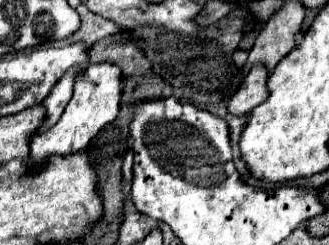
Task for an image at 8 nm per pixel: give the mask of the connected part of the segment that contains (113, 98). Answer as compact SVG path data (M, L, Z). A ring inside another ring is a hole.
M109 62L101 64L91 64L85 72L85 80L79 80L73 88L73 100L69 100L61 120L43 134L37 134L31 138L29 144L29 170L27 176L37 176L43 172L47 160L51 156L69 156L75 152L85 150L85 146L91 142L97 132L111 124L117 114L119 114L119 104L121 104L121 70Z

